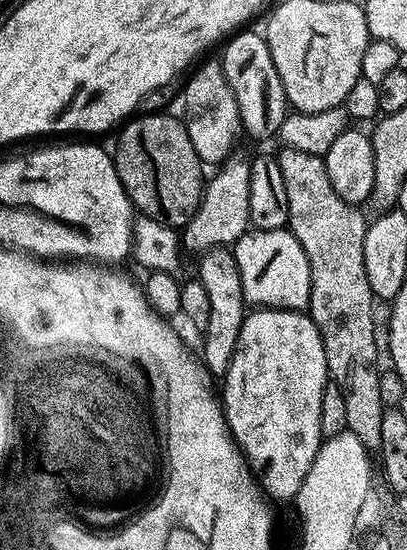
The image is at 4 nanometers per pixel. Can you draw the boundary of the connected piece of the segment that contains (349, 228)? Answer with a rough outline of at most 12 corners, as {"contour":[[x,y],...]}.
{"contour":[[282,147],[288,230],[351,431],[381,448],[367,216]]}

